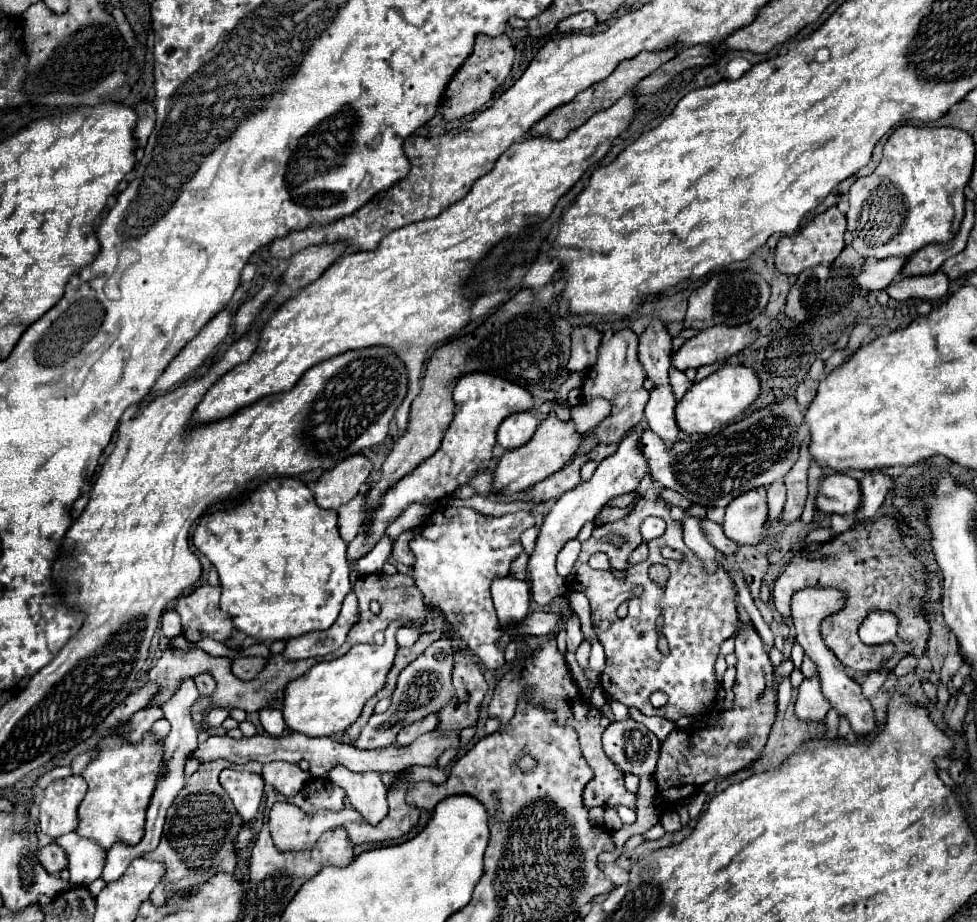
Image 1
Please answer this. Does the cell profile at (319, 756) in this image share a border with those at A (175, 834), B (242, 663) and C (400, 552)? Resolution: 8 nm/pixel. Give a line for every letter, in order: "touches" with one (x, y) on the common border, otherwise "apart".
A: touches (233, 762)
B: apart
C: apart

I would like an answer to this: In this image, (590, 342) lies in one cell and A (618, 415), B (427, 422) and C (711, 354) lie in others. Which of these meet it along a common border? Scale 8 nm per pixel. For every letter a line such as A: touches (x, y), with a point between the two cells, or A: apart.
A: touches (596, 356)
B: touches (570, 353)
C: apart

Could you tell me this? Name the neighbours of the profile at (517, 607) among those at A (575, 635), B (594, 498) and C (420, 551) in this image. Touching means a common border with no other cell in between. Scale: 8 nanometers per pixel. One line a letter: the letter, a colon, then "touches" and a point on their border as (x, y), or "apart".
A: apart
B: touches (529, 590)
C: touches (493, 601)

